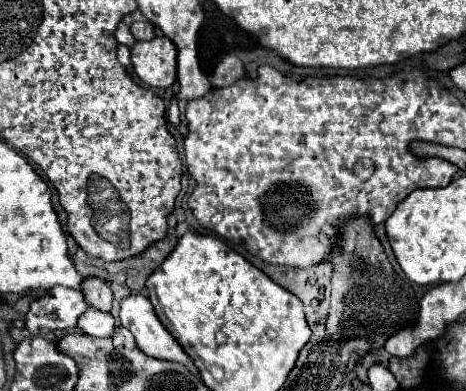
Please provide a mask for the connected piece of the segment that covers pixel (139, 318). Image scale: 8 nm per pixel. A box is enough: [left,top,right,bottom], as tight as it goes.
[120,294,196,372]

